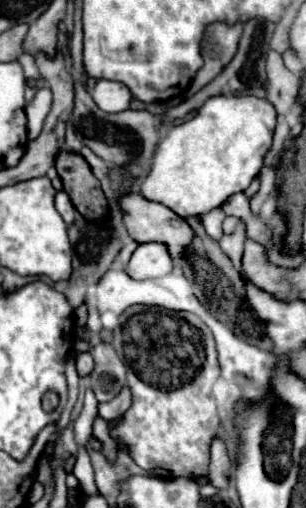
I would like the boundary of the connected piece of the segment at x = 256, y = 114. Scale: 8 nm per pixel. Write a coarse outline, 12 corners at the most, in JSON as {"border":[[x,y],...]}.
{"border":[[209,98],[157,144],[141,196],[201,218],[243,192],[275,108]]}

